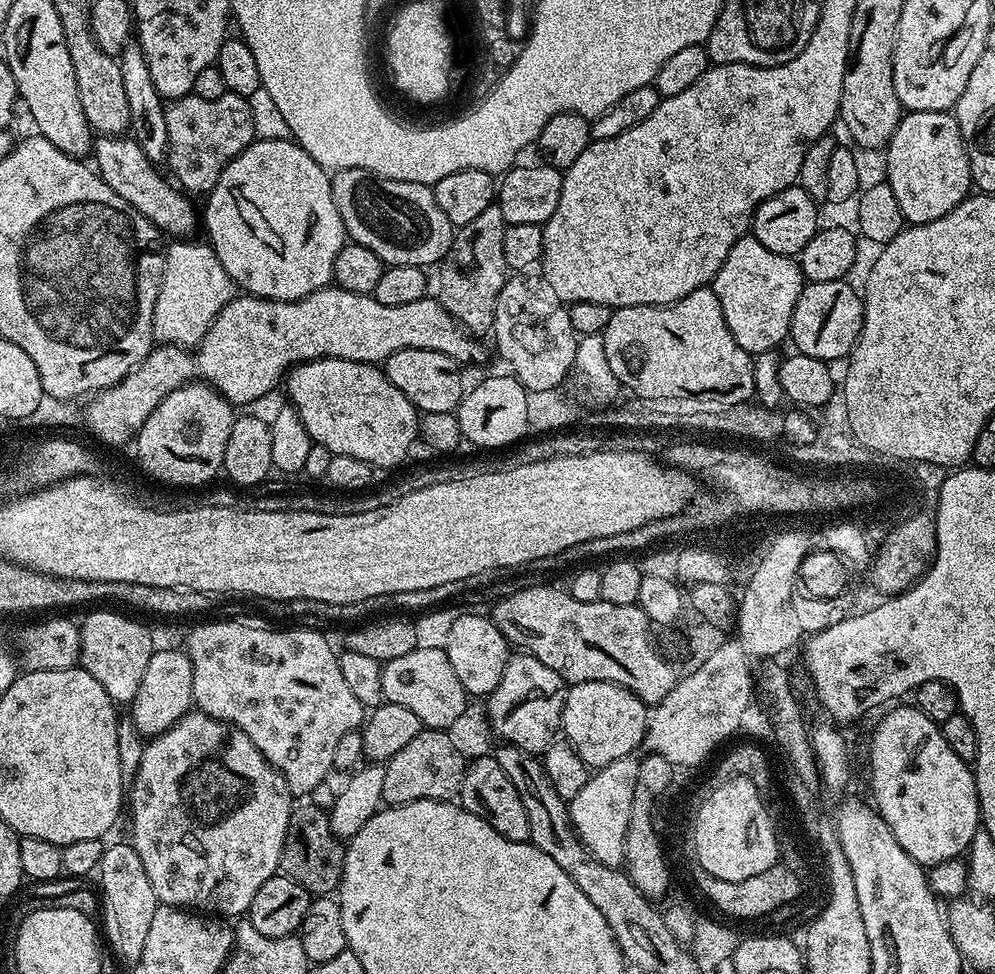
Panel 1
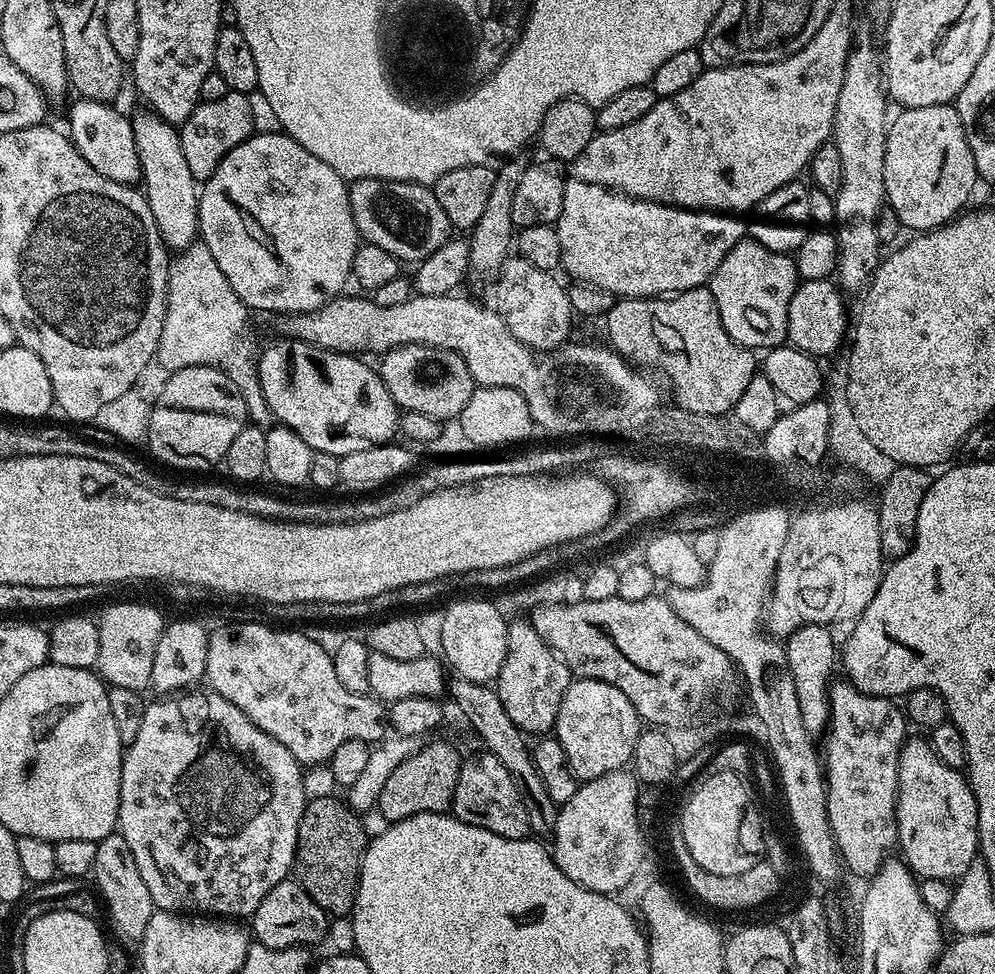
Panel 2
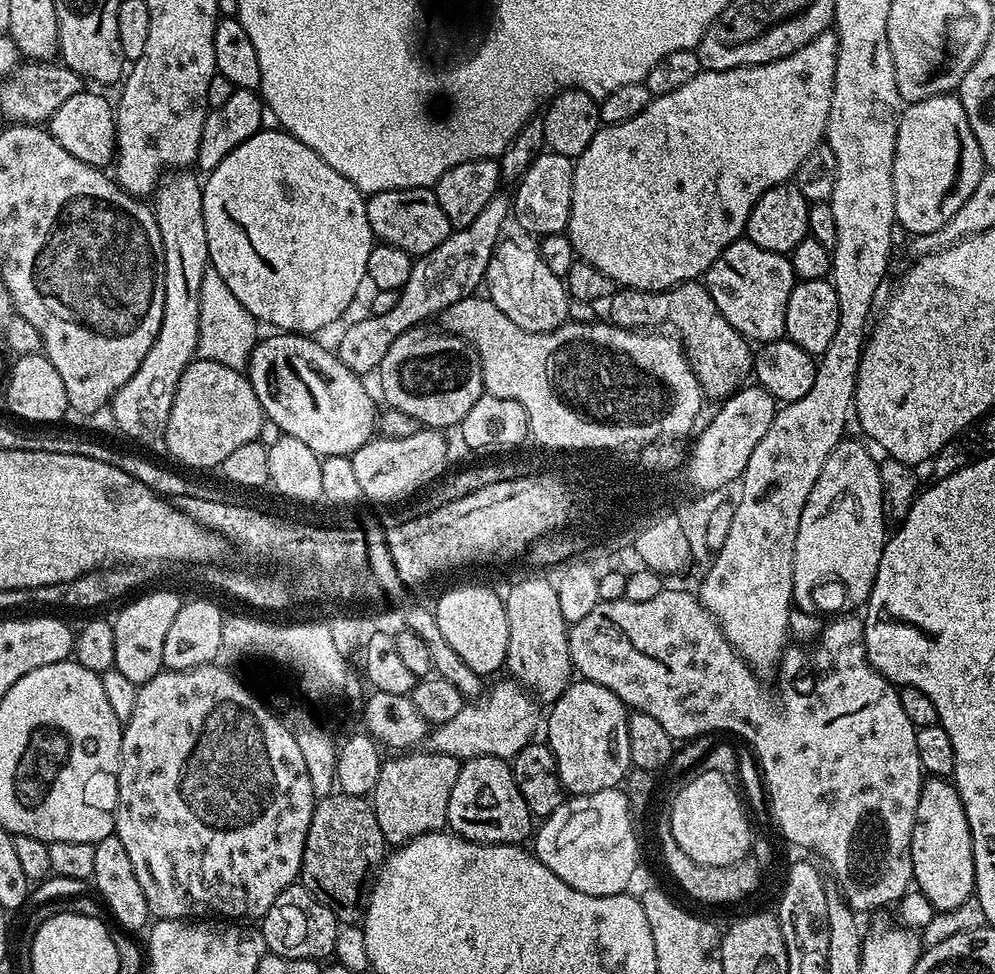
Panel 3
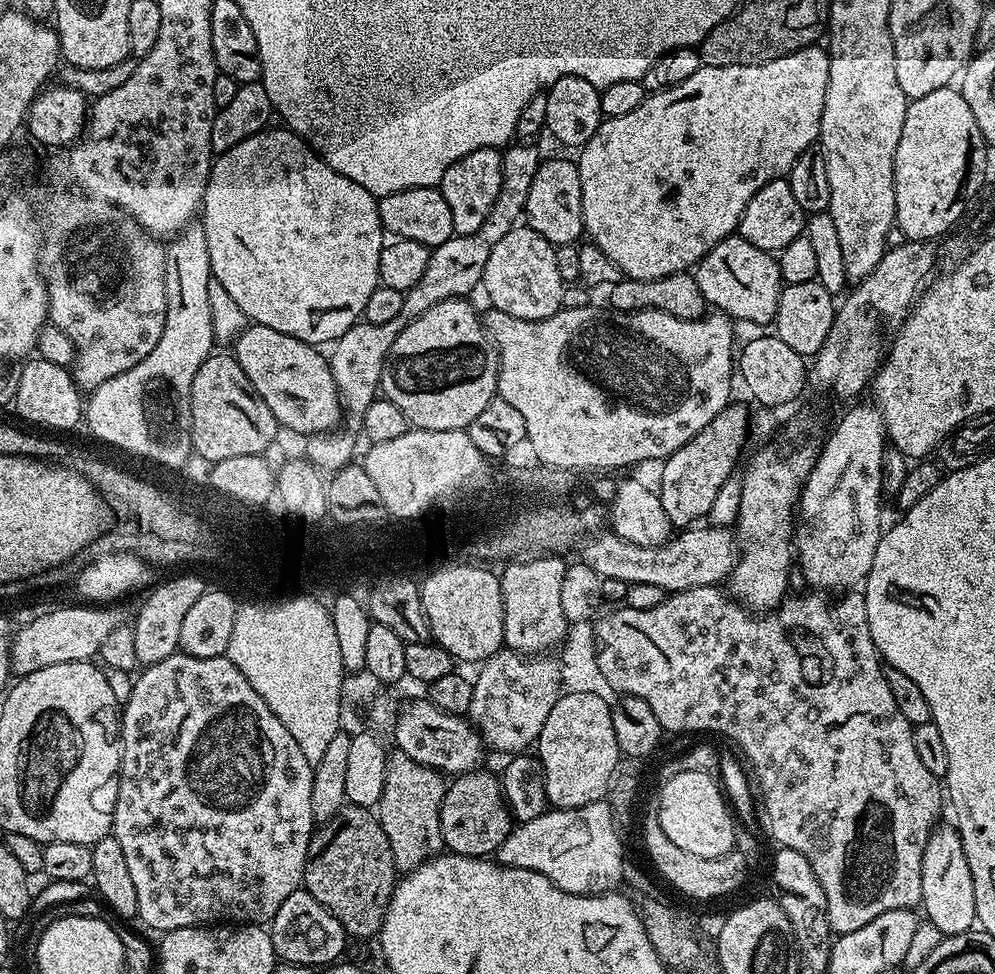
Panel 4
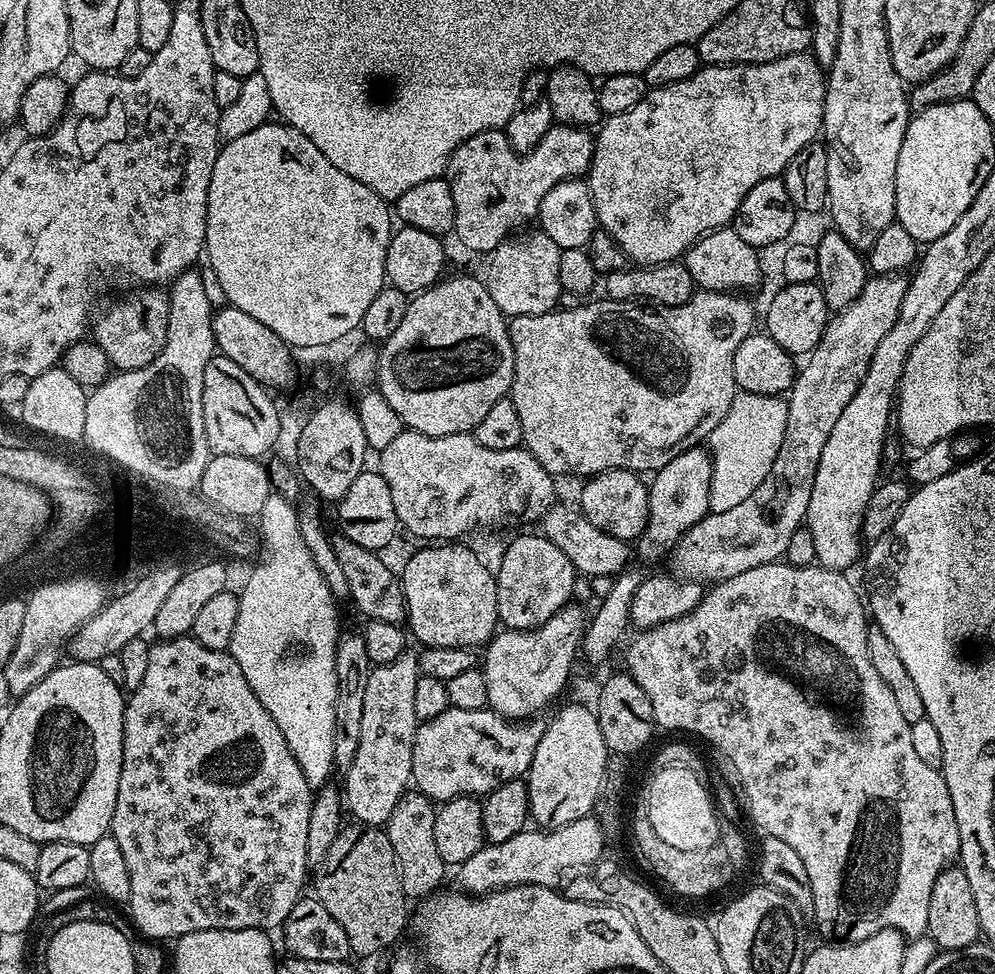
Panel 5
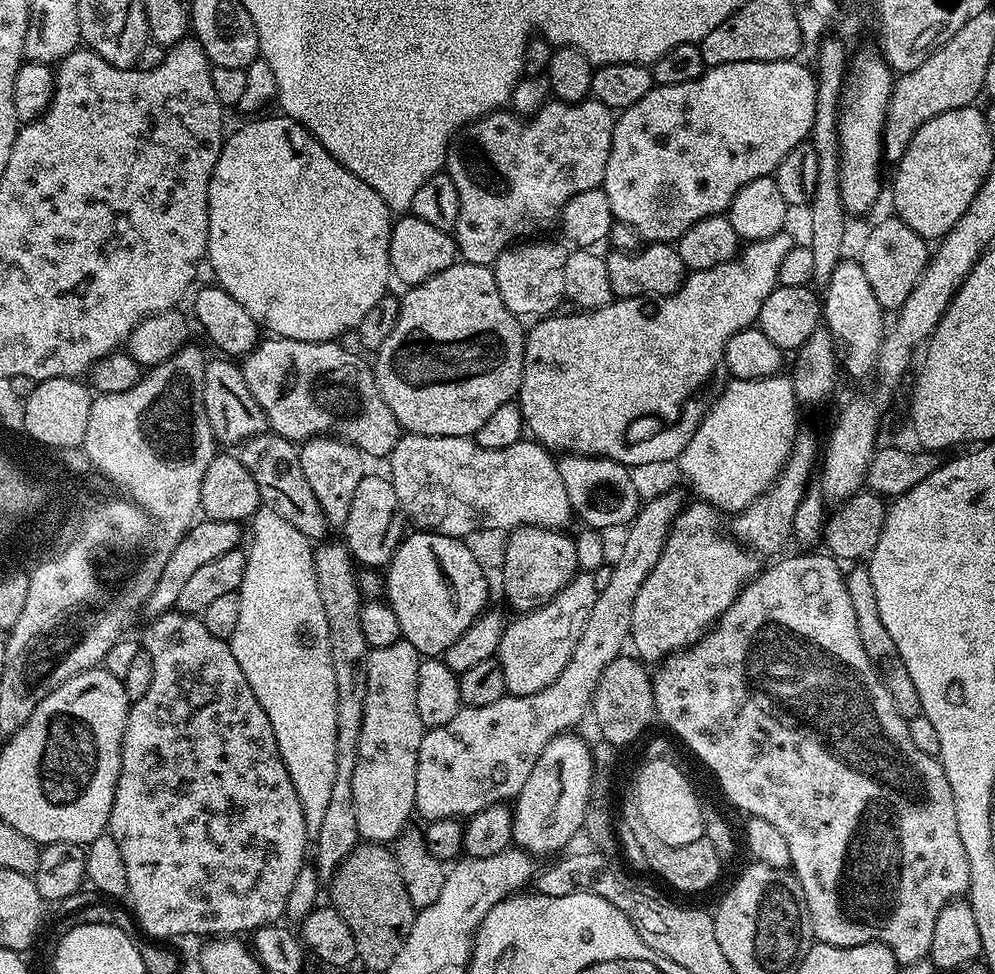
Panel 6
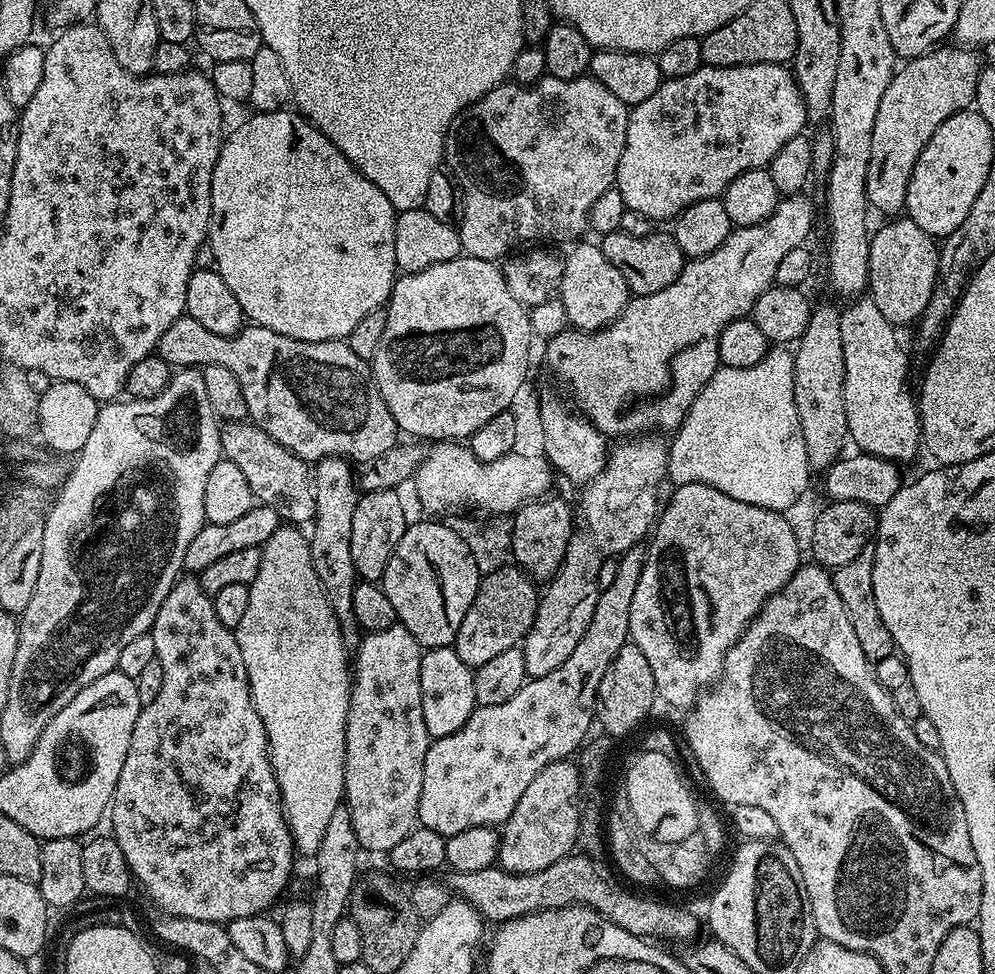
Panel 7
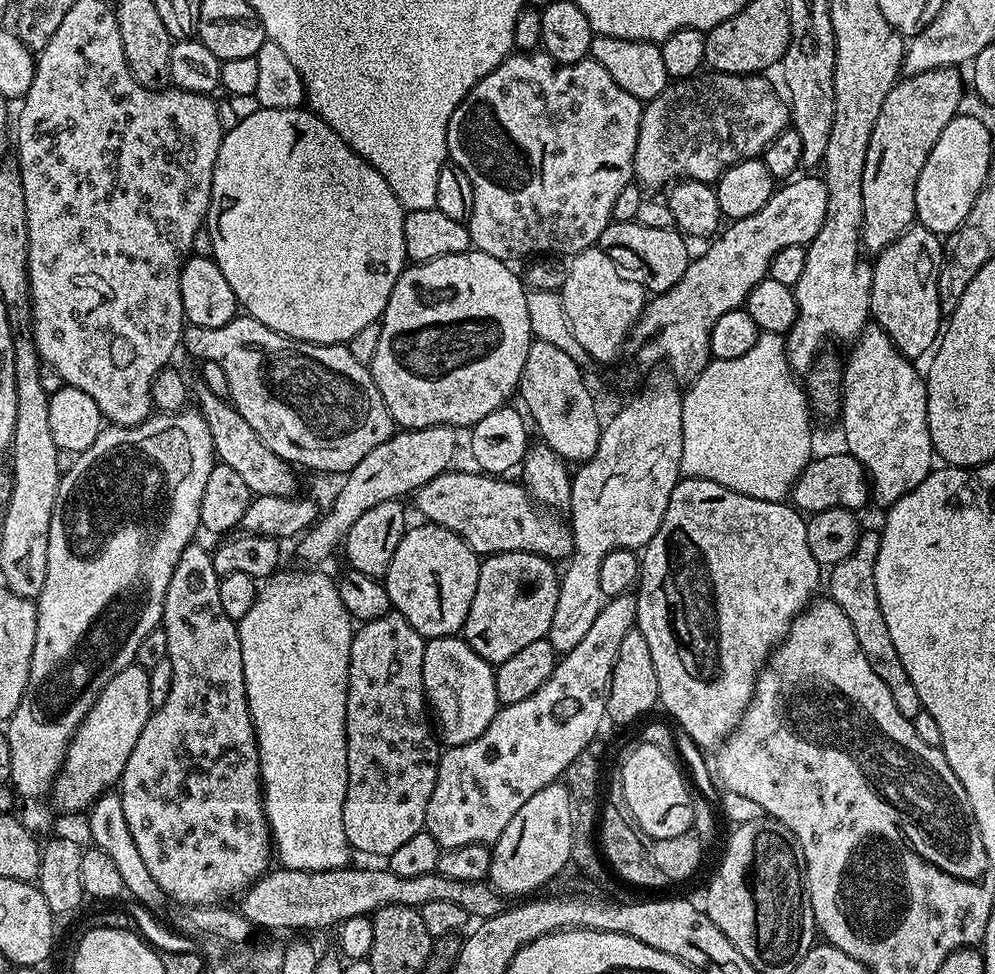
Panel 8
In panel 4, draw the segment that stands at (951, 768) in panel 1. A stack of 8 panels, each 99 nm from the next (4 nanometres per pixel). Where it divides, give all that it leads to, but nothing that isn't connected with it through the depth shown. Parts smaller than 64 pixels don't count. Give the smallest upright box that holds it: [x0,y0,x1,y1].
[922,827,977,937]

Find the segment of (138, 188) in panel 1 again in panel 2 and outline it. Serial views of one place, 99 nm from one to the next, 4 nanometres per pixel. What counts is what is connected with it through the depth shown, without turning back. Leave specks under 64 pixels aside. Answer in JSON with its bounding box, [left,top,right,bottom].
[67,98,141,184]

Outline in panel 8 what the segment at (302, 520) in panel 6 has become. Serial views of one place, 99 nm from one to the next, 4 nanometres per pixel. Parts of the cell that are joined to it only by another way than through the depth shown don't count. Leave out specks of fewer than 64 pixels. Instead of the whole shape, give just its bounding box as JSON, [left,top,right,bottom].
[194,383,297,496]

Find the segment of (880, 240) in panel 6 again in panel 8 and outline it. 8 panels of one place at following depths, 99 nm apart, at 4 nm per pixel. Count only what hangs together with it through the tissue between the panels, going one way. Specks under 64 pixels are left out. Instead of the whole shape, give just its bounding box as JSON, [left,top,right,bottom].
[871,226,943,358]

